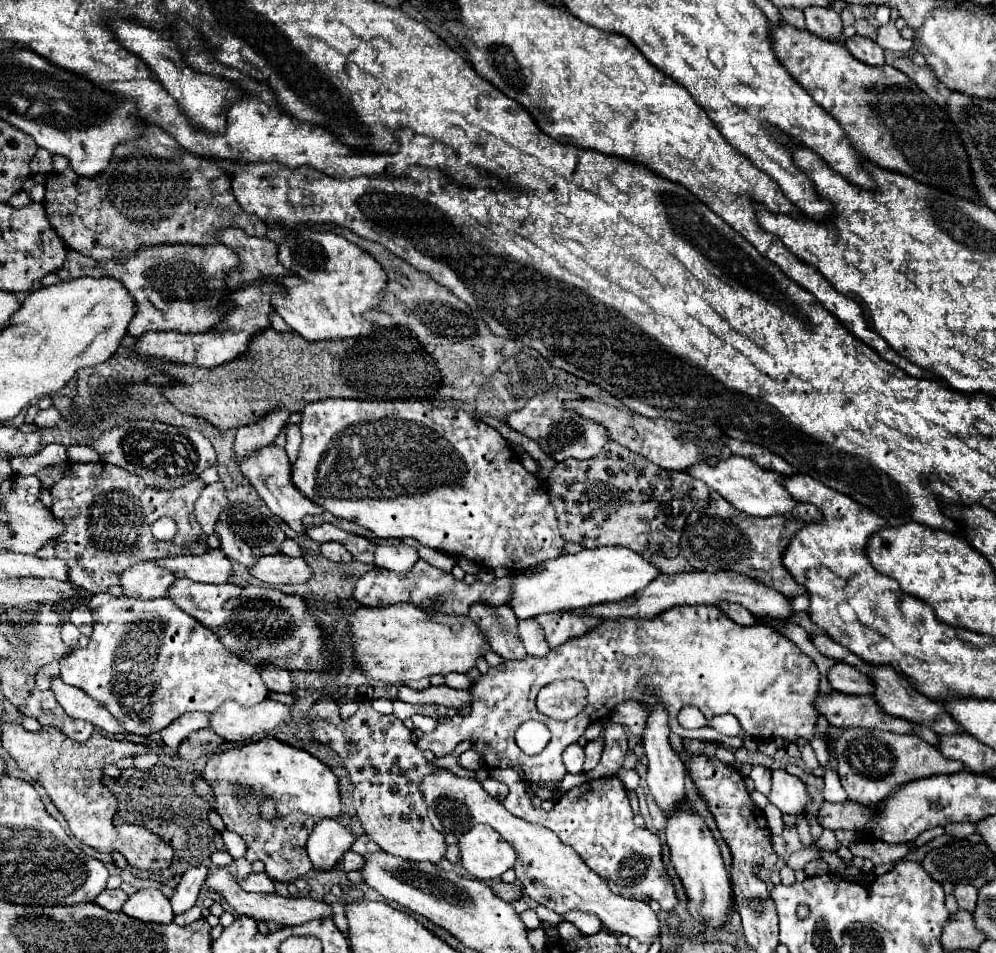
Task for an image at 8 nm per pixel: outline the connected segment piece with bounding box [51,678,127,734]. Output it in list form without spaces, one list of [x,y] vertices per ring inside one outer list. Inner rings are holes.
[[[57,678],[57,680],[53,680],[51,690],[55,692],[59,704],[71,718],[87,720],[93,726],[97,726],[109,734],[127,734],[123,730],[123,726],[107,712],[107,708],[103,708],[99,702],[91,700],[91,696],[87,696],[85,692],[79,692],[79,688],[71,688],[71,686],[63,684],[61,678]]]

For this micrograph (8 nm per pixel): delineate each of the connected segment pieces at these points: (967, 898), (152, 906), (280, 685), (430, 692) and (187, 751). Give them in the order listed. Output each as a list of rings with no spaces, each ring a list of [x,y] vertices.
[[[957,882],[957,884],[953,886],[953,896],[955,896],[959,908],[963,908],[963,910],[967,910],[967,912],[973,912],[973,910],[975,910],[975,900],[977,900],[977,888],[975,888],[975,886]]]
[[[155,888],[139,890],[133,896],[129,896],[127,902],[123,904],[123,912],[143,922],[161,922],[161,924],[173,922],[169,900]]]
[[[261,664],[259,672],[261,672],[261,678],[263,678],[263,682],[265,682],[265,686],[269,690],[273,690],[273,692],[287,692],[287,694],[291,694],[295,690],[293,678],[289,676],[287,670],[275,668],[271,664]]]
[[[401,686],[397,692],[397,698],[401,702],[409,704],[439,704],[445,708],[457,708],[461,710],[465,704],[471,704],[467,690],[453,690],[449,686],[429,686],[425,690],[413,690],[409,686]]]
[[[203,728],[197,732],[191,732],[177,748],[177,756],[183,760],[197,760],[205,754],[215,752],[223,744],[221,736],[215,736],[211,728]]]

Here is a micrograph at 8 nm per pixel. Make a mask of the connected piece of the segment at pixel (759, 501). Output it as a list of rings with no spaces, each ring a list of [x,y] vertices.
[[[731,456],[727,460],[717,462],[715,466],[693,464],[691,468],[687,468],[687,474],[691,474],[697,480],[703,480],[709,486],[709,490],[719,492],[731,506],[735,506],[737,510],[741,510],[749,516],[783,514],[783,512],[791,512],[791,508],[795,508],[795,504],[797,504],[789,496],[785,486],[781,486],[785,476],[775,476],[775,472],[767,472],[743,456]]]

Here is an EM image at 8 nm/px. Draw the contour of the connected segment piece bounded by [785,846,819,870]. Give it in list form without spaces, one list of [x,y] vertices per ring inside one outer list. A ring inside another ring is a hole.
[[[809,846],[809,848],[803,848],[803,850],[793,852],[791,856],[787,856],[787,858],[785,858],[785,864],[787,864],[789,868],[793,868],[793,870],[799,870],[799,868],[805,868],[805,864],[807,864],[809,860],[813,860],[813,858],[819,858],[819,852]]]

